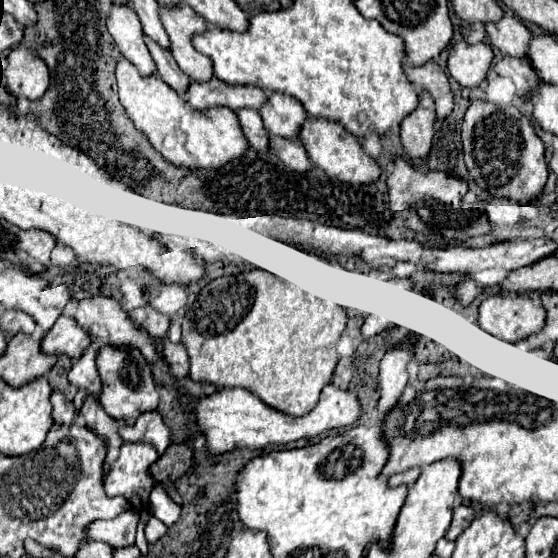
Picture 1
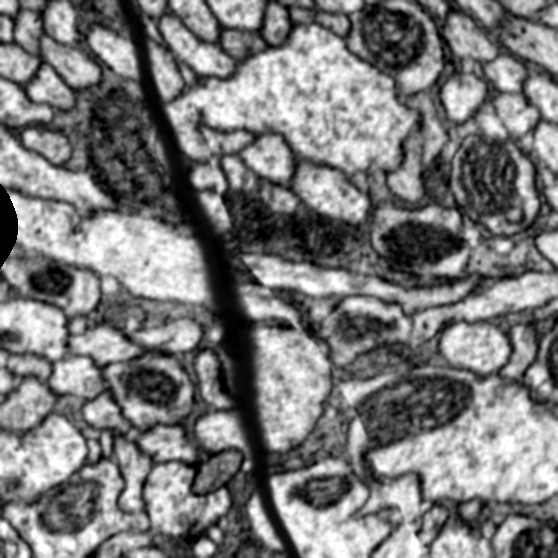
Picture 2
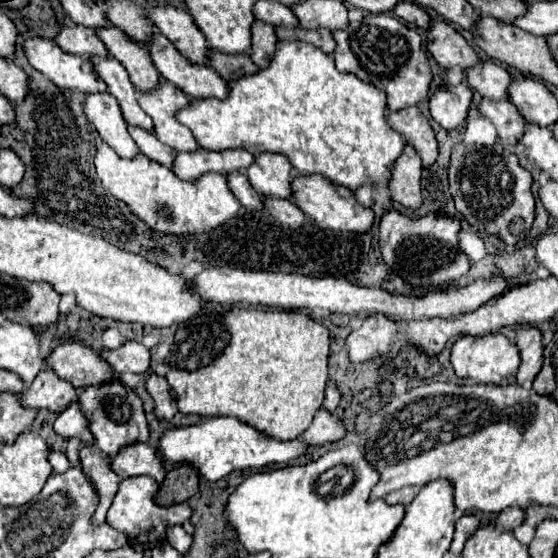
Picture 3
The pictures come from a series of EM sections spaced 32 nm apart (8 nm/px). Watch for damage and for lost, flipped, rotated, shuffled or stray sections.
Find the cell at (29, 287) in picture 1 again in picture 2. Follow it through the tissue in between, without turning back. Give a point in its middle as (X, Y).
(23, 326)

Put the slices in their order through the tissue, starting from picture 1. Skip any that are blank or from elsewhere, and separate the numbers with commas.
1, 3, 2

